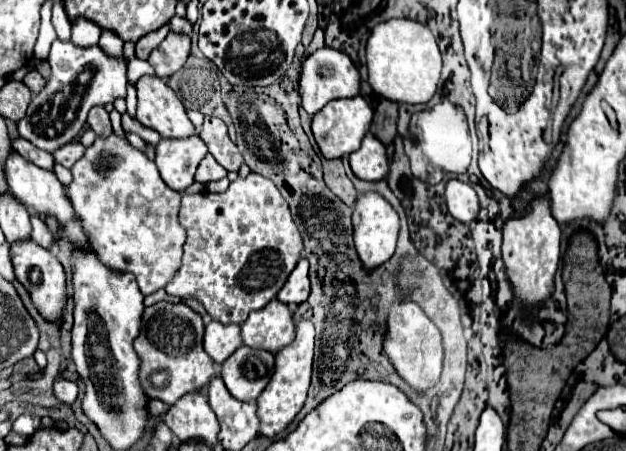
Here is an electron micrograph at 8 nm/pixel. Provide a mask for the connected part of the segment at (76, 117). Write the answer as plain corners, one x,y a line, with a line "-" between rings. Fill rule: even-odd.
54,41
48,63
52,67
50,81
46,83
44,91
32,97
26,117
18,121
18,133
38,149
52,153
80,135
90,107
96,103
112,103
116,97
126,97
128,67
124,57
112,57
104,53
100,45
78,47
72,41

